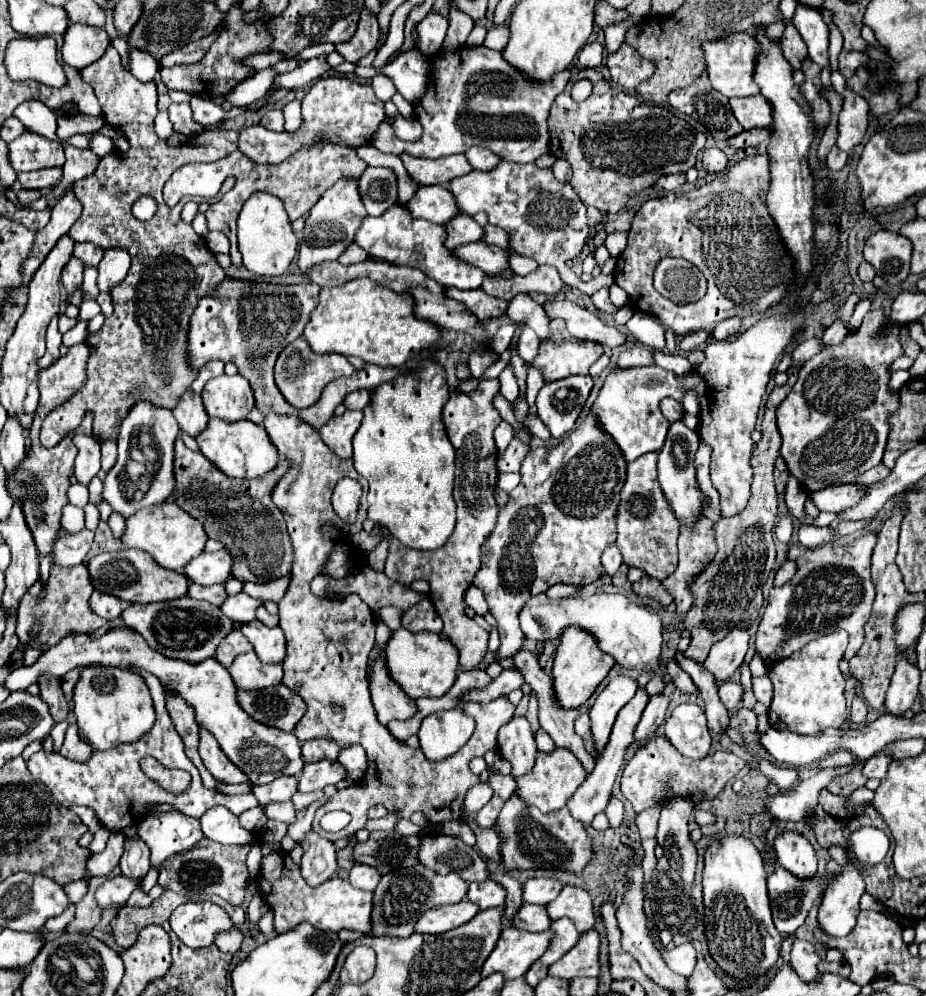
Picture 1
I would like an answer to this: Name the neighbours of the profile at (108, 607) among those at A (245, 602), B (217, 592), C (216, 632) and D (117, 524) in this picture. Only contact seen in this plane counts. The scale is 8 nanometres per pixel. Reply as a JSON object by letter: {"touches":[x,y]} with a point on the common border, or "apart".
{"A":"apart","B":"apart","C":{"touches":[125,609]},"D":"apart"}

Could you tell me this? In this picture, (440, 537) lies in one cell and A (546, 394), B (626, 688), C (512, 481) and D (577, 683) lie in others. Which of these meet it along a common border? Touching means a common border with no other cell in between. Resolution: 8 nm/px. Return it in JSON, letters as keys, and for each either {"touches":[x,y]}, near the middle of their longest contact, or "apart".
{"A":"apart","B":"apart","C":"apart","D":"apart"}

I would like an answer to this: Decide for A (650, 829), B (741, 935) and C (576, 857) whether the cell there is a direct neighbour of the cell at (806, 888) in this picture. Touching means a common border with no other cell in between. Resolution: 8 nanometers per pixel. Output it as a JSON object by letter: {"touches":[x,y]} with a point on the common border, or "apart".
{"A":"apart","B":{"touches":[770,907]},"C":"apart"}

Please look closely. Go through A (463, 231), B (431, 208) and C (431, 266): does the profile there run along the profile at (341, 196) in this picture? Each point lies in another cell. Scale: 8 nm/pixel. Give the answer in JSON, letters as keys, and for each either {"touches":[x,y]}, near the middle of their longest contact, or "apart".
{"A":"apart","B":"apart","C":{"touches":[359,228]}}

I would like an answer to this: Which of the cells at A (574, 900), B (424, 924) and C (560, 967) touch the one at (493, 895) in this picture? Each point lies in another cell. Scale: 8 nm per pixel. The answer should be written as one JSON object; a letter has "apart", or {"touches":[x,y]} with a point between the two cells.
{"A":"apart","B":{"touches":[474,902]},"C":"apart"}

